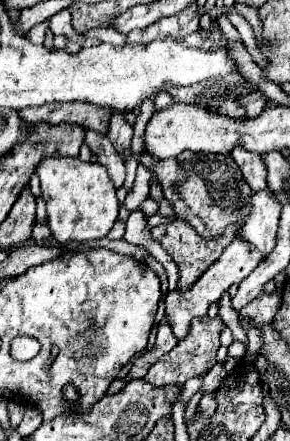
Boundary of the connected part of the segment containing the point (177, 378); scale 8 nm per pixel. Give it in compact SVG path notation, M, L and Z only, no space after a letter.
M208 315L206 317L198 317L198 321L192 321L190 325L190 333L186 335L186 339L182 339L170 353L166 353L160 361L156 361L144 381L148 381L150 385L184 385L188 379L192 377L202 377L208 373L210 367L216 365L216 351L220 347L220 333L222 329L226 327L226 323L222 321L222 317L214 317L210 319Z

